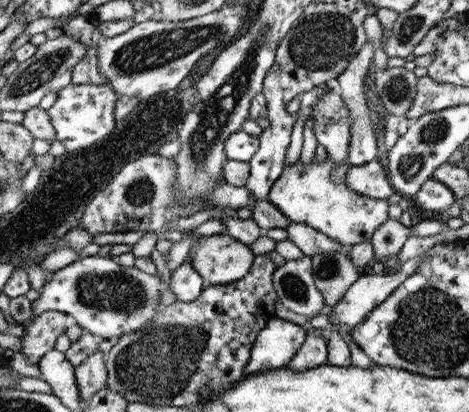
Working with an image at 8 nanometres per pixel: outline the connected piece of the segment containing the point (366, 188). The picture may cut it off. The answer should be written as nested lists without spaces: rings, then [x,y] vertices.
[[[374,160],[363,166],[347,168],[344,184],[357,194],[377,200],[387,199],[395,192],[389,184],[387,172]]]

